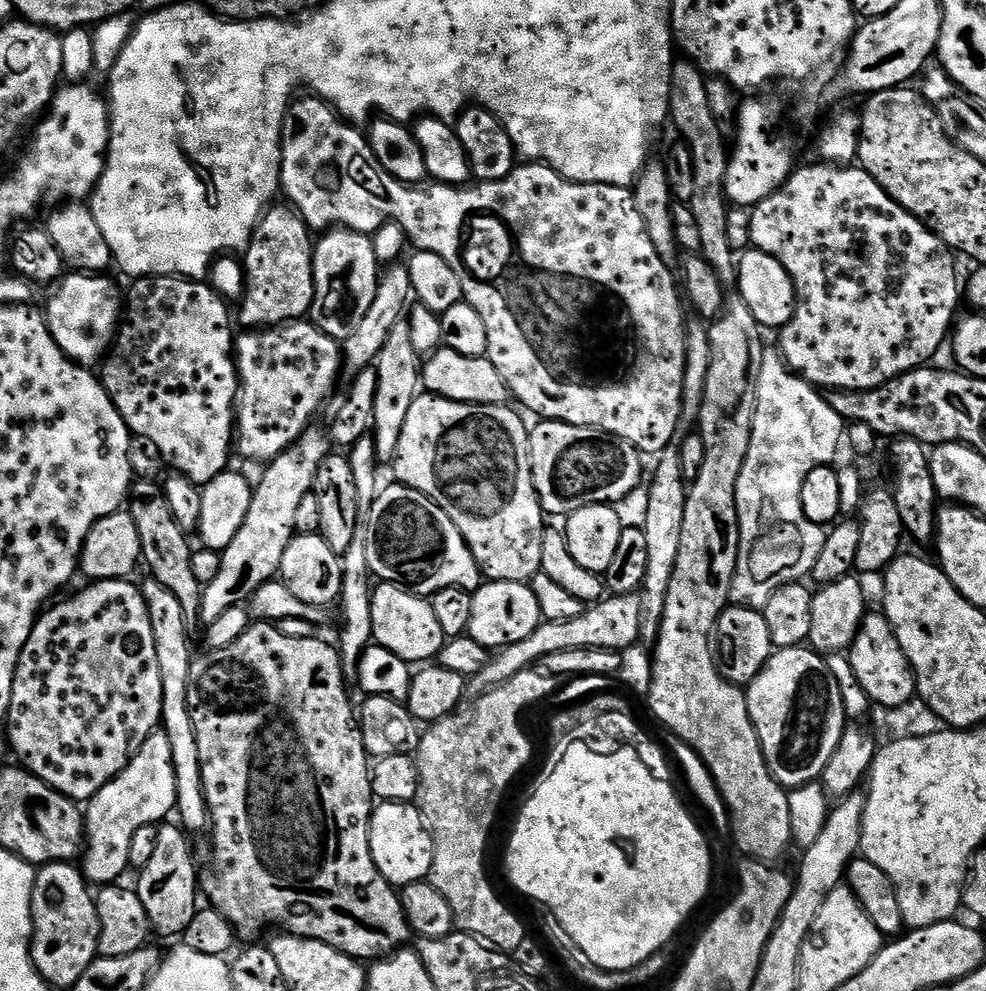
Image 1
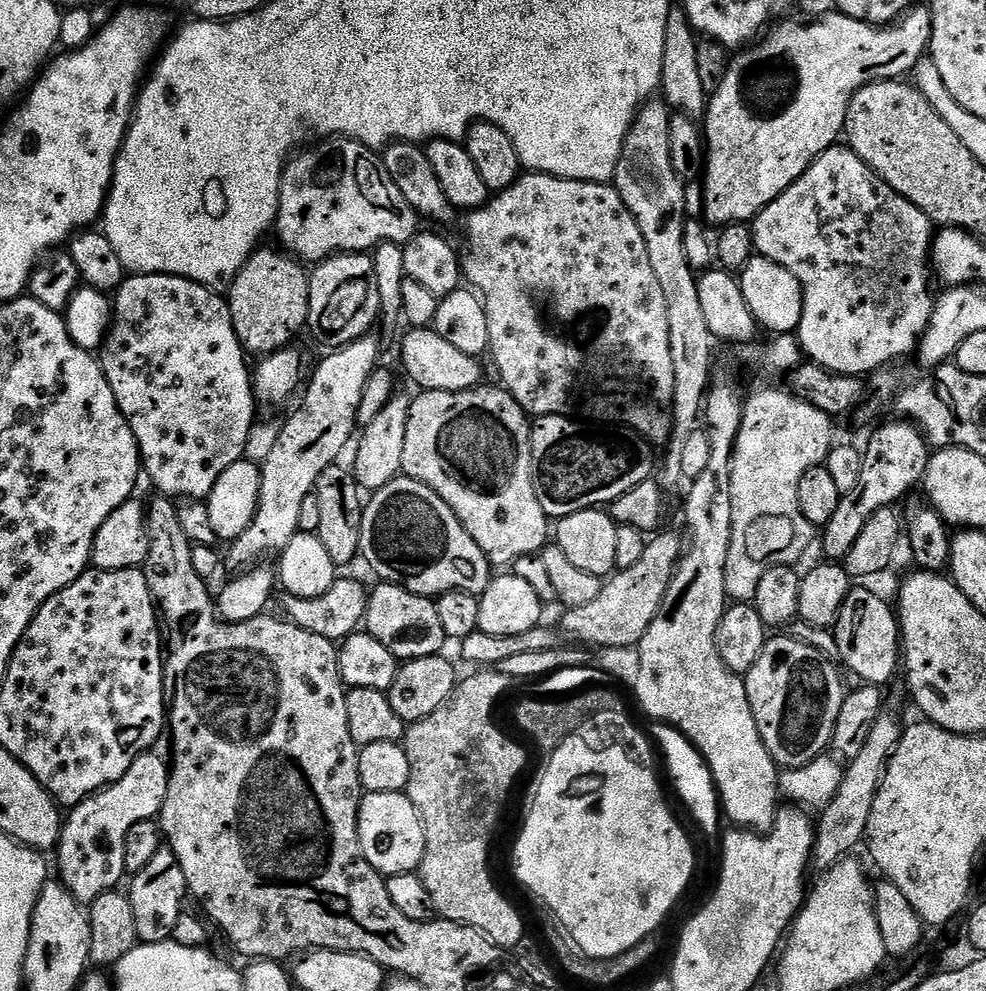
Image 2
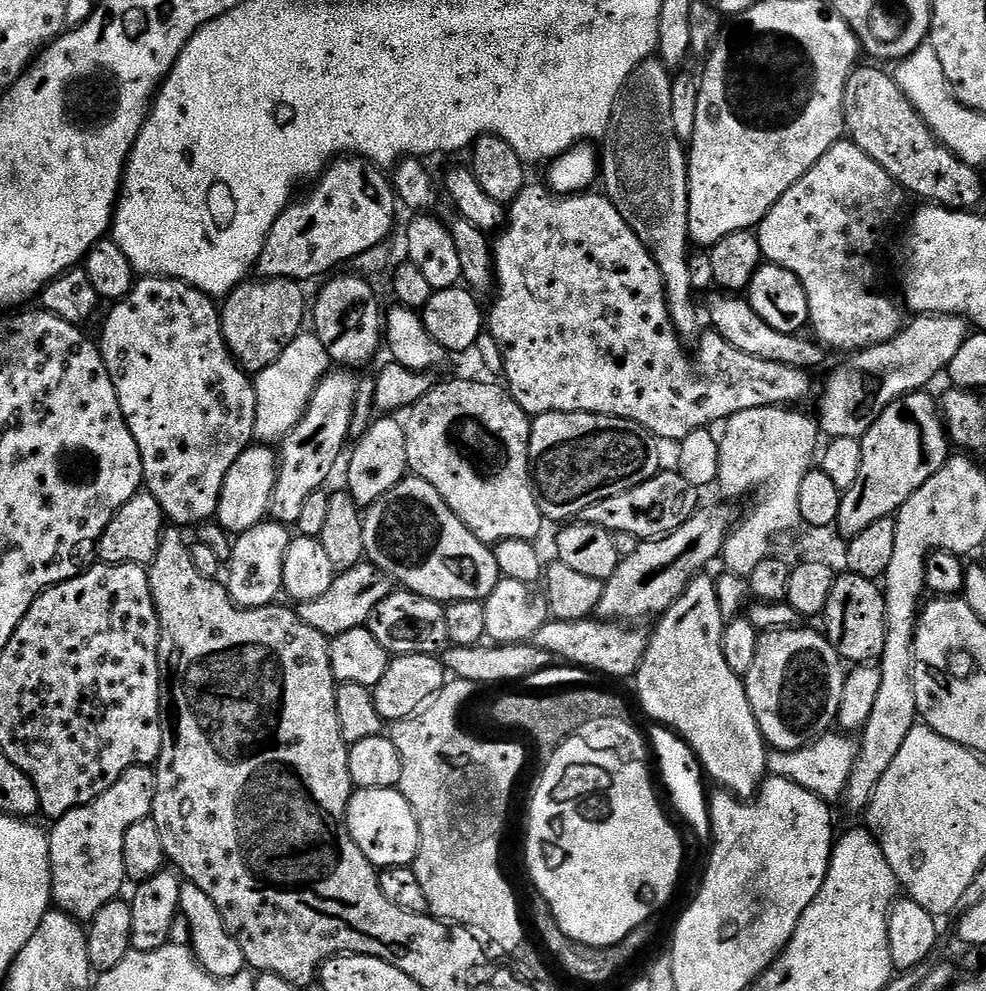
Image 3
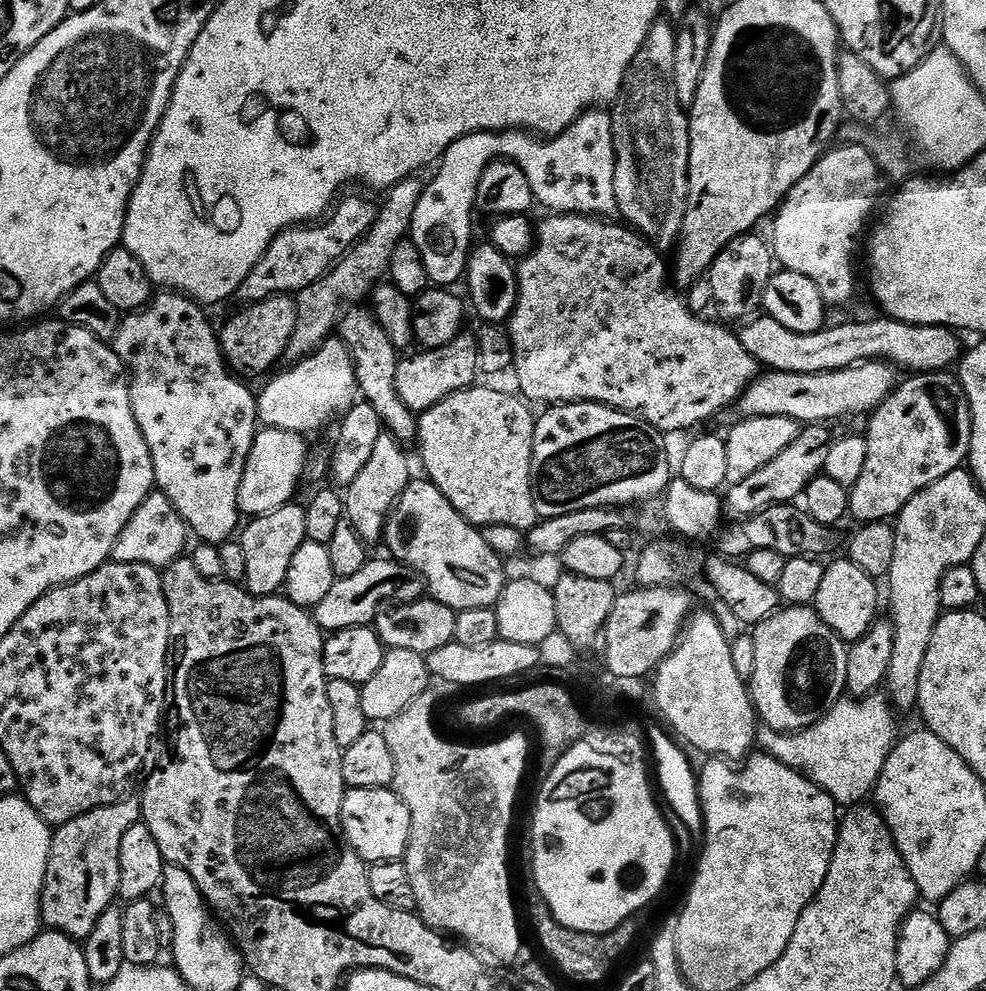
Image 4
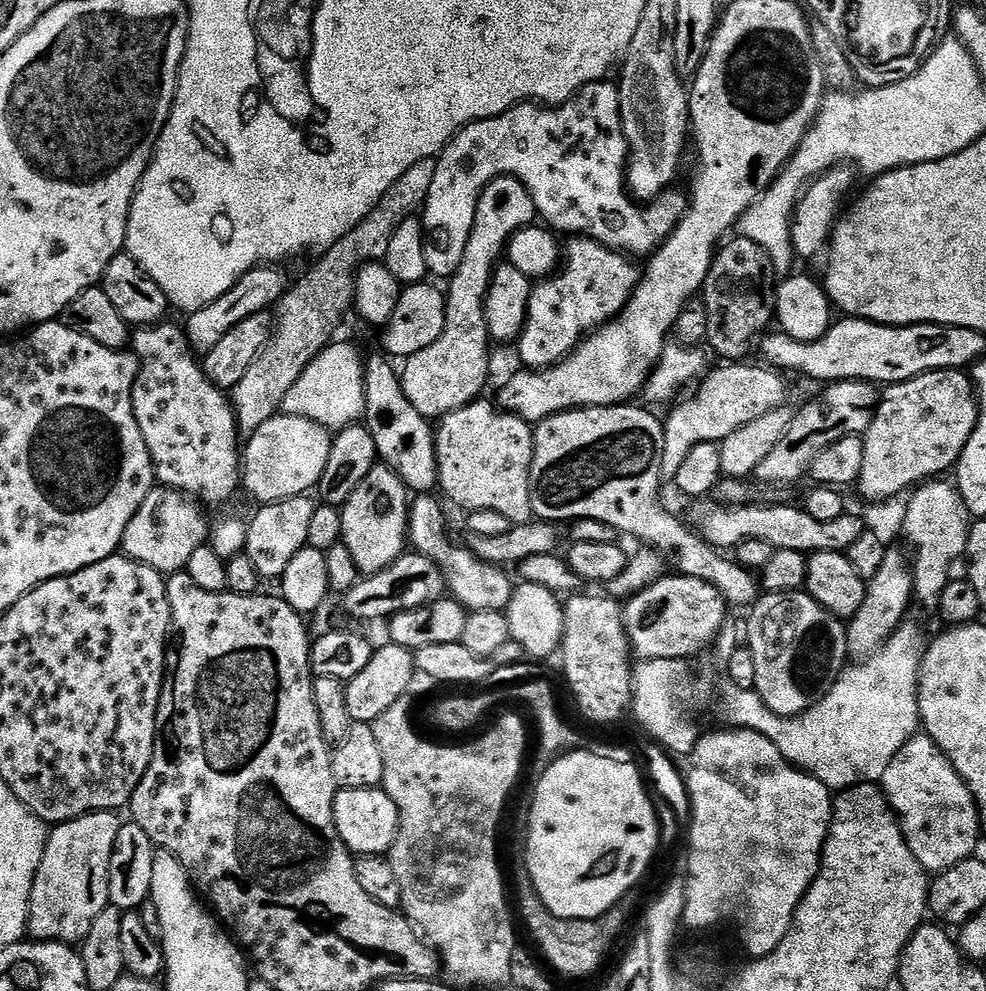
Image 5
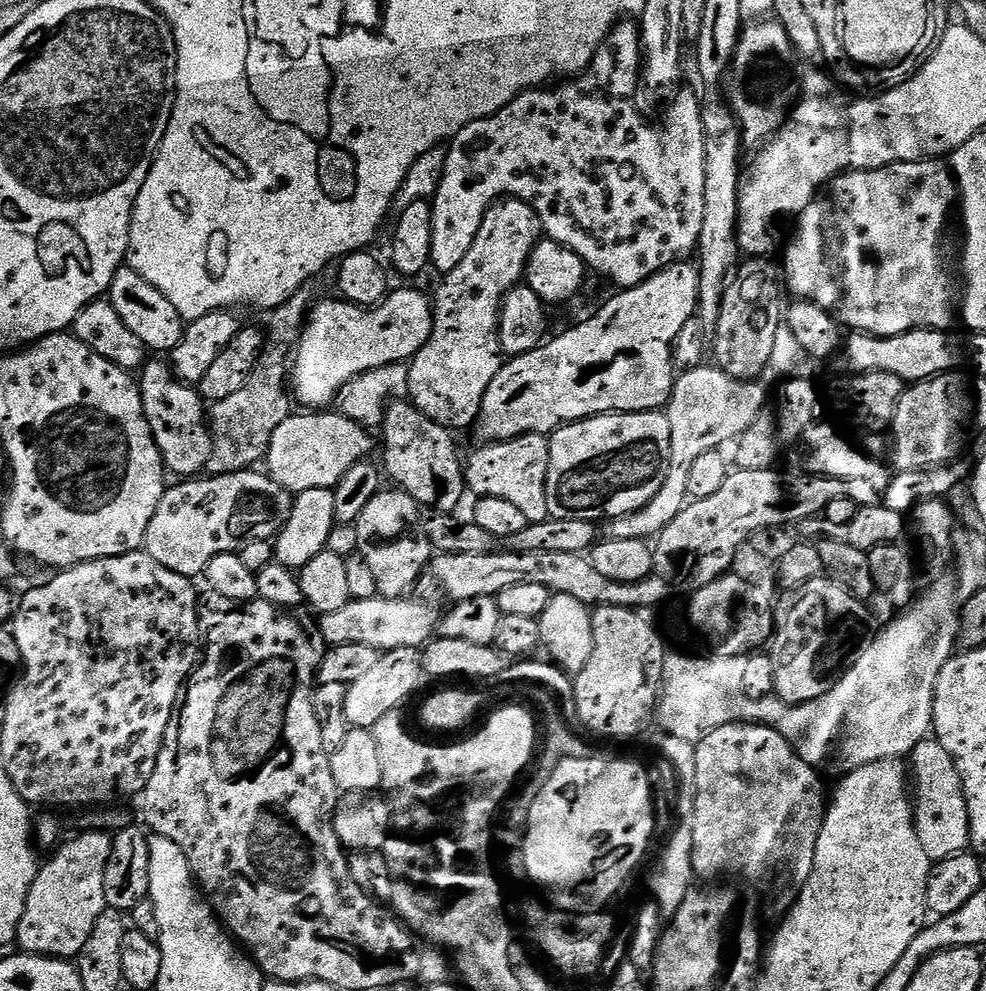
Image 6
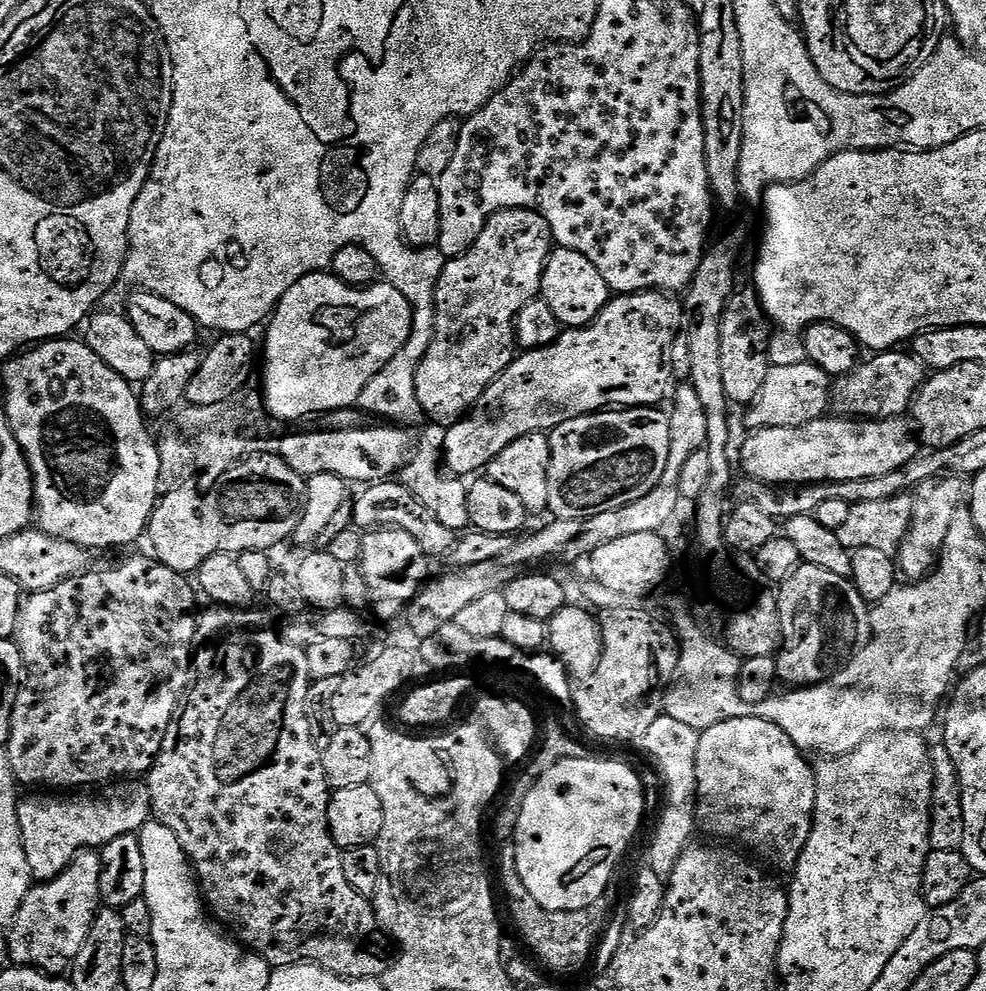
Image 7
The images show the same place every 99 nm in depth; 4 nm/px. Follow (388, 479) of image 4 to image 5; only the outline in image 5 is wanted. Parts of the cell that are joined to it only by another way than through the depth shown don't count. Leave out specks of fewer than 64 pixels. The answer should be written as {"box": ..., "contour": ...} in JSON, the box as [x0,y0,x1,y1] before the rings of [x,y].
{"box":[340,463,410,573],"contour":[[[377,463],[363,487],[350,497],[340,512],[343,547],[363,573],[386,570],[405,555],[409,547],[409,517],[410,490],[404,485],[404,479],[387,464]]]}

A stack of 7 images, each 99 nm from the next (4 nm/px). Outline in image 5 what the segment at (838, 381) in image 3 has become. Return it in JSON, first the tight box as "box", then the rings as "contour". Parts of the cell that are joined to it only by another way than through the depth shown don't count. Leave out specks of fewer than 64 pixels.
{"box":[664,362,788,454],"contour":[[[732,362],[720,367],[724,368],[705,375],[695,389],[697,392],[685,404],[677,403],[666,416],[664,433],[668,436],[669,453],[687,454],[698,444],[723,442],[730,434],[742,430],[742,426],[785,407],[788,388],[779,371],[764,366],[755,368],[752,362]]]}

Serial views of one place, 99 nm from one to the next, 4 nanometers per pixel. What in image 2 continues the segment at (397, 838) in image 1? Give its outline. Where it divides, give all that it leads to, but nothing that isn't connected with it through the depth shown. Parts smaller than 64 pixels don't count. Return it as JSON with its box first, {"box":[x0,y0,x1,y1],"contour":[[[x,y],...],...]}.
{"box":[358,792,426,878],"contour":[[[404,792],[367,793],[358,810],[358,838],[366,862],[385,878],[416,872],[426,854],[424,823],[414,802]]]}

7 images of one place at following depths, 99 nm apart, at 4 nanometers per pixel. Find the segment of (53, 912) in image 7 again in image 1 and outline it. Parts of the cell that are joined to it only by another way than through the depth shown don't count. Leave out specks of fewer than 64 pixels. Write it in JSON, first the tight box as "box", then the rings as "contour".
{"box":[82,730,176,885],"contour":[[[157,730],[132,755],[132,761],[109,784],[102,786],[102,790],[98,790],[83,809],[82,871],[89,885],[115,885],[119,881],[116,879],[124,871],[129,871],[130,842],[134,838],[134,830],[167,821],[175,806],[176,775],[170,754],[170,738],[166,738],[164,731]]]}

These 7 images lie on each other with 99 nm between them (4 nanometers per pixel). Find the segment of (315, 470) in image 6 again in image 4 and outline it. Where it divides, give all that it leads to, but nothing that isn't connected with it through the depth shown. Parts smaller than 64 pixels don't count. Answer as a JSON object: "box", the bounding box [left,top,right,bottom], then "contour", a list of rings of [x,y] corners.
{"box":[238,428,308,518],"contour":[[[264,428],[257,431],[256,440],[250,450],[250,458],[246,462],[246,470],[242,474],[242,486],[238,490],[238,506],[241,517],[257,518],[268,516],[272,512],[283,508],[293,499],[296,487],[300,484],[300,475],[304,472],[304,463],[308,460],[308,448],[304,445],[305,437],[298,432],[287,432],[277,428]]]}

